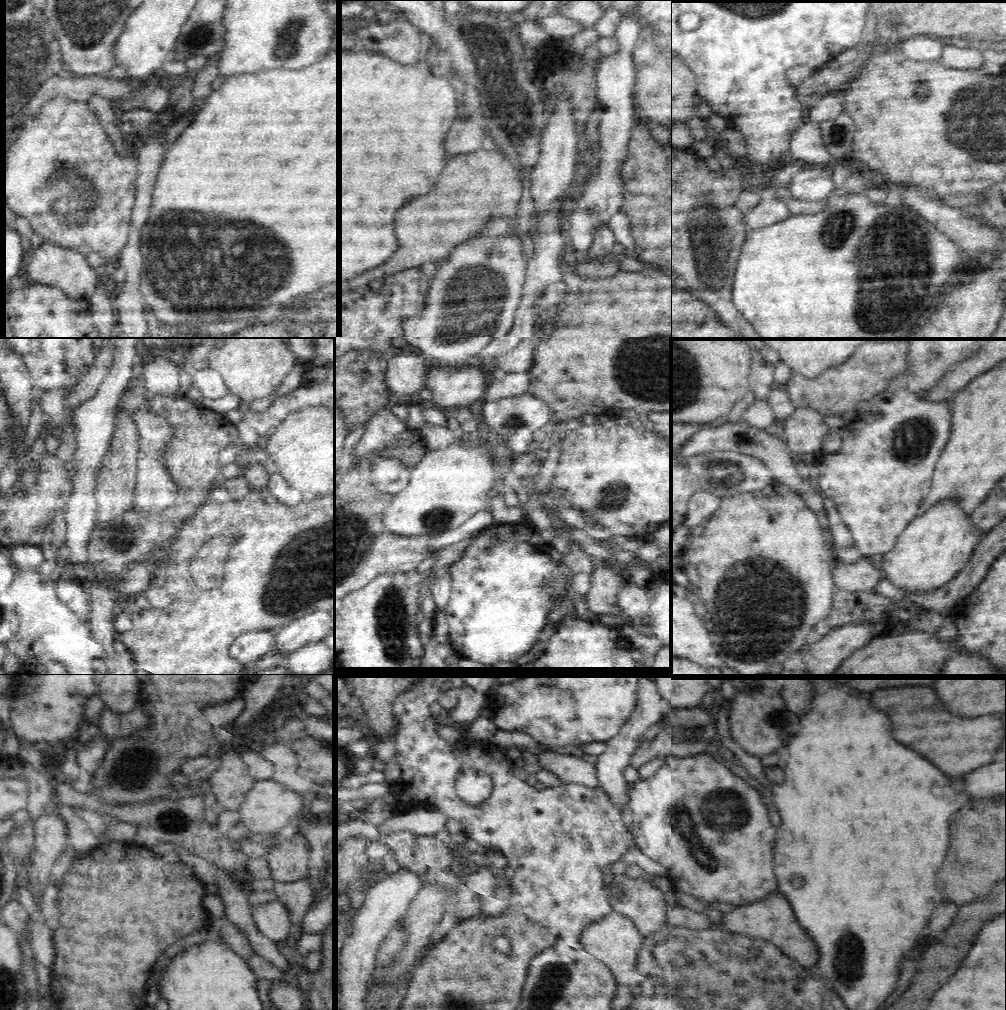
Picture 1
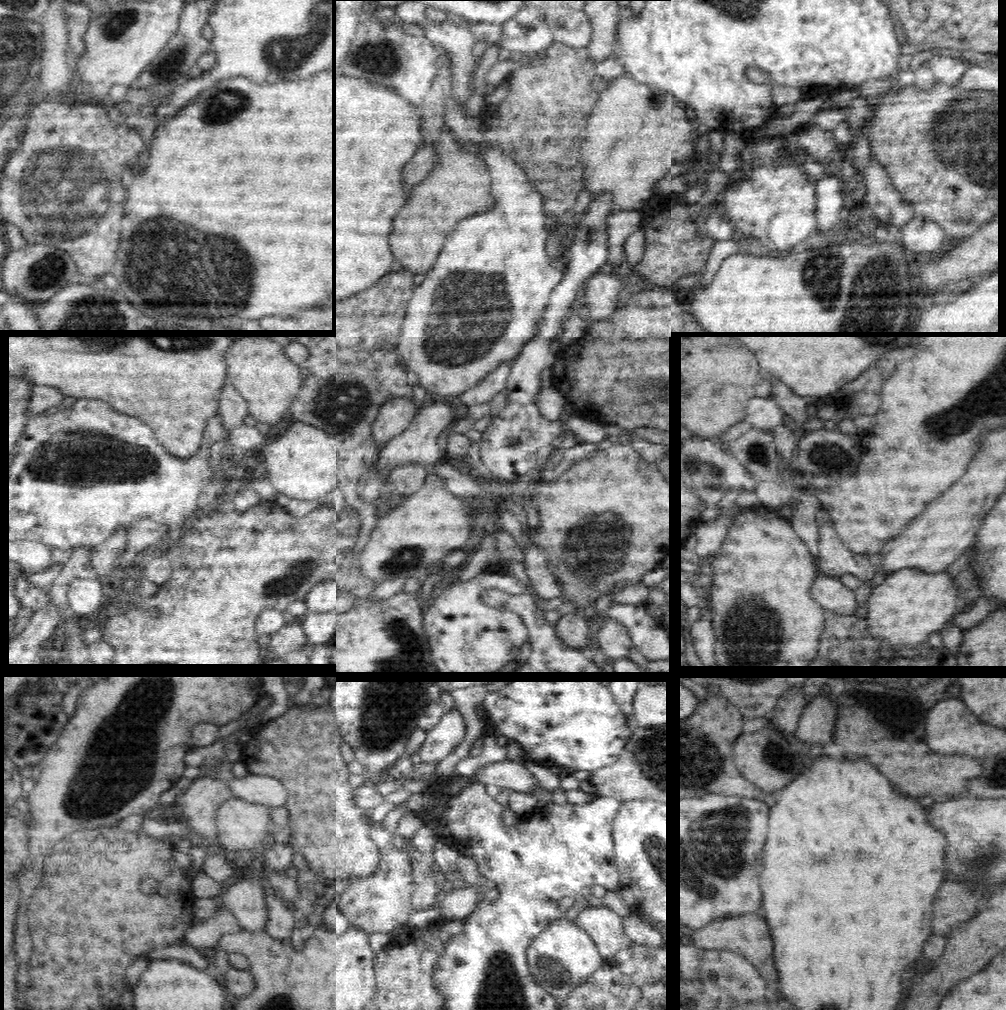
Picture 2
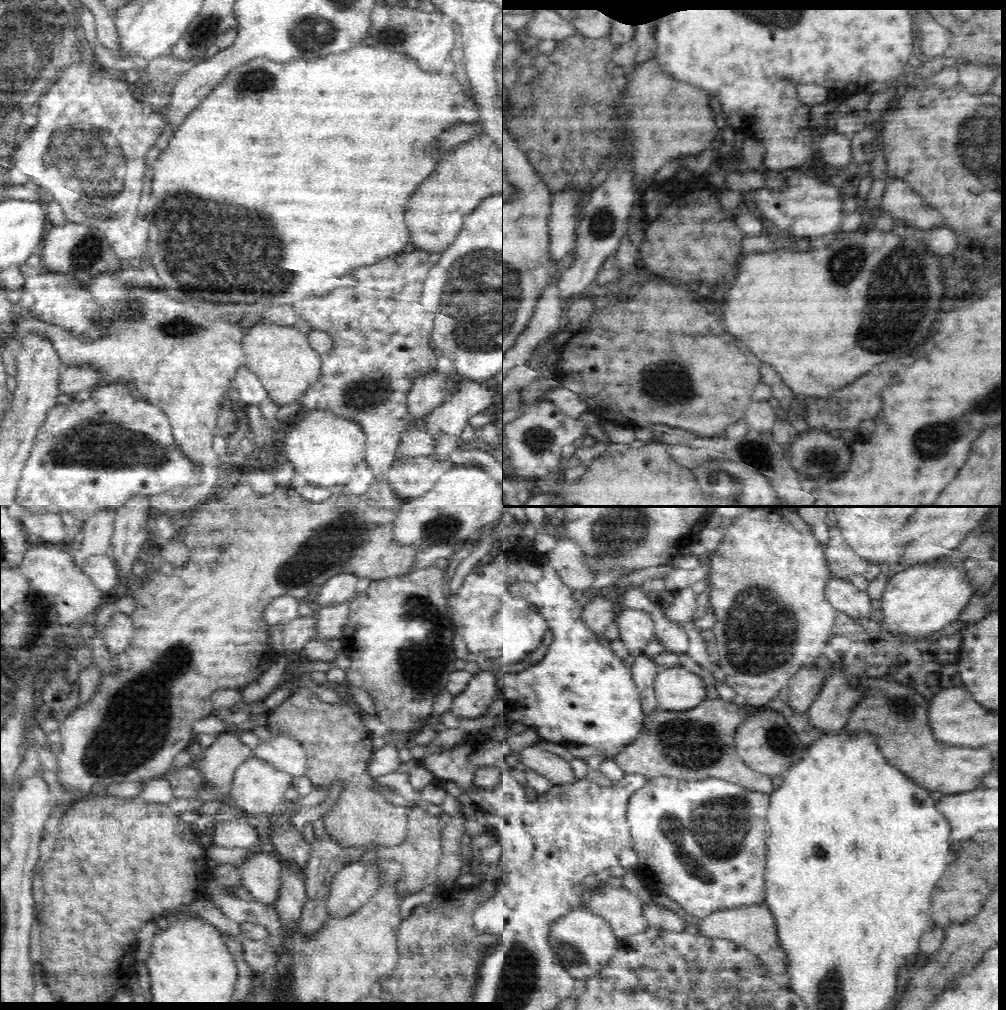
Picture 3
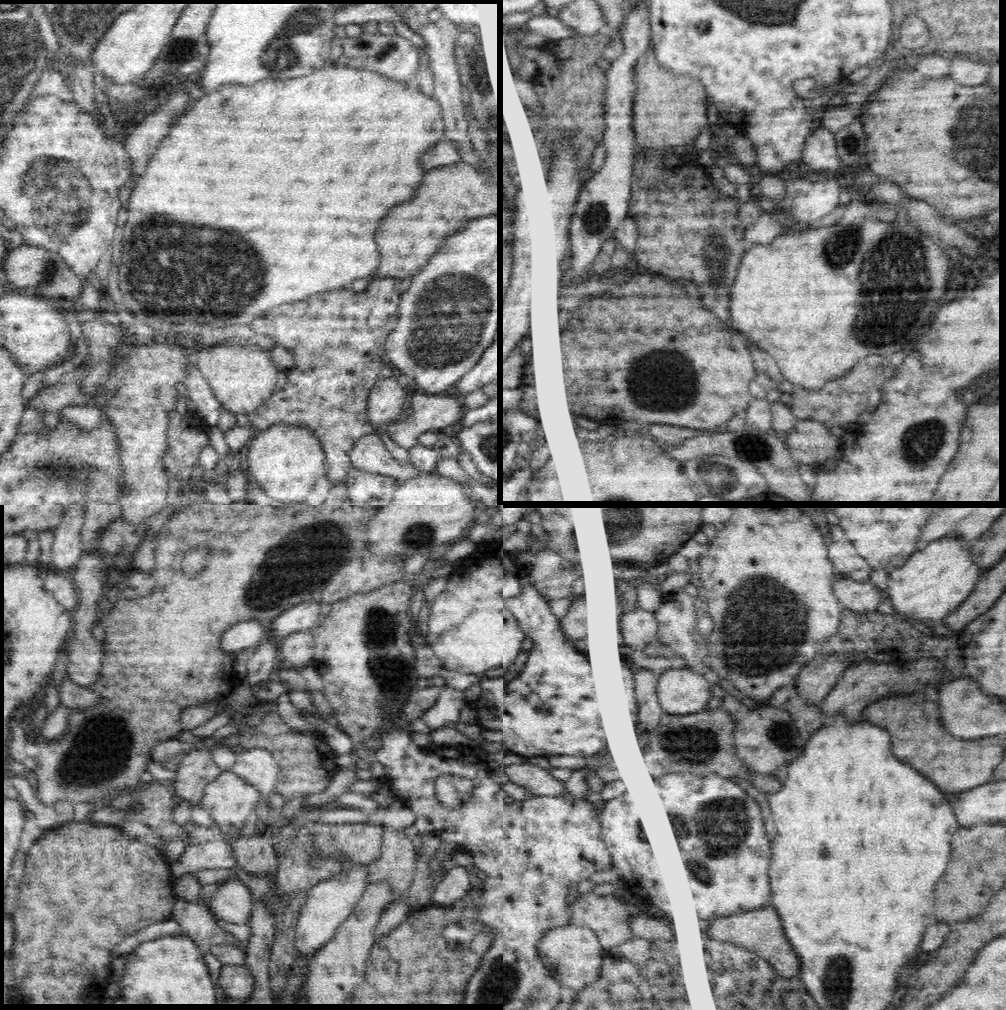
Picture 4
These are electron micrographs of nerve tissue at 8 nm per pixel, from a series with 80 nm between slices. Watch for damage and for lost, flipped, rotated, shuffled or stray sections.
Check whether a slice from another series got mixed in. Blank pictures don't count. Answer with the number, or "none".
none

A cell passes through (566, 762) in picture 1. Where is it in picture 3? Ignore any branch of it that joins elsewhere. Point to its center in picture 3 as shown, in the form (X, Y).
(538, 760)

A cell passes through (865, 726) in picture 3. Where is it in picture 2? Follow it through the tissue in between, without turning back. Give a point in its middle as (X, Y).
(886, 726)

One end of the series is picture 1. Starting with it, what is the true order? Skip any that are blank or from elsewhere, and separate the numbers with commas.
1, 4, 3, 2

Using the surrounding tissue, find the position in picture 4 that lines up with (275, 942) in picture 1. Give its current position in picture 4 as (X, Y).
(234, 927)

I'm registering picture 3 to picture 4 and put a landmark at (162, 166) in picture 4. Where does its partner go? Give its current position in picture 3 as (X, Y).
(193, 135)

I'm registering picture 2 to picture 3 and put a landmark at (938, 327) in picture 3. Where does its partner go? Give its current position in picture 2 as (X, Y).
(921, 320)

